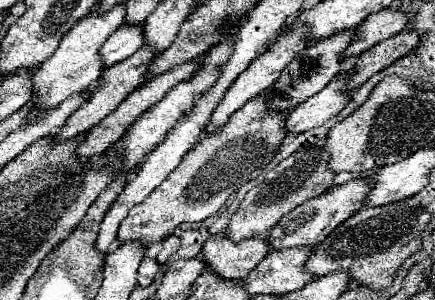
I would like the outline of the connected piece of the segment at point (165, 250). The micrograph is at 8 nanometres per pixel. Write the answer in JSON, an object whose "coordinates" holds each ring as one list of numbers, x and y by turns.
{"coordinates":[[176,235,166,237,166,239,162,241,162,249,160,249,160,253,158,253,156,261,158,261,160,265,164,265,164,263,168,261,168,257,170,257,172,253,176,253,176,251,178,251,178,247,180,247,180,237,176,237]]}

